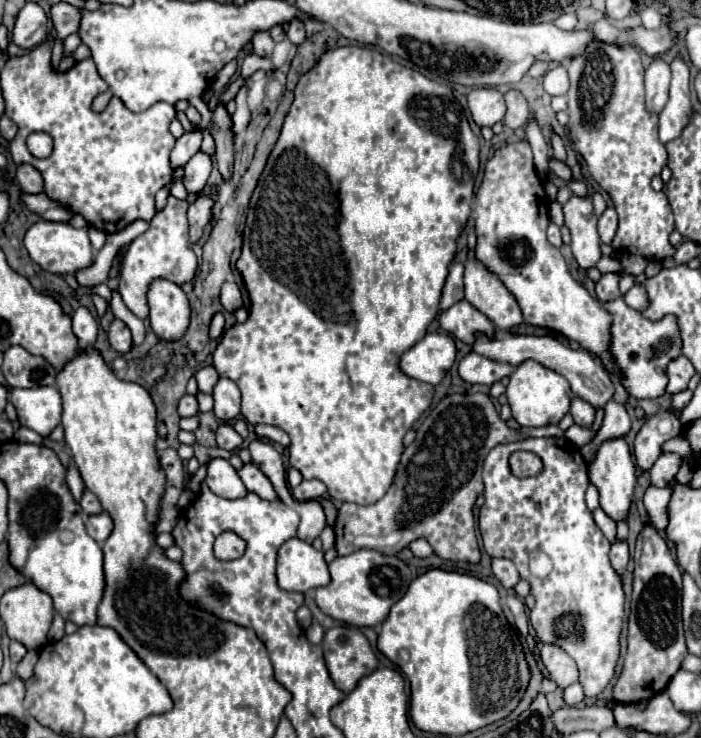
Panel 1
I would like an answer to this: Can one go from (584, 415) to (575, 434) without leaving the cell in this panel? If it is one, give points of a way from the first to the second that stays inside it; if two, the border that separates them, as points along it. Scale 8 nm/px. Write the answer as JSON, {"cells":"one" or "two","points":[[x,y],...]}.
{"cells":"two","points":[[573,424],[577,424],[578,426],[584,428],[591,428],[595,420],[596,412],[598,410]]}

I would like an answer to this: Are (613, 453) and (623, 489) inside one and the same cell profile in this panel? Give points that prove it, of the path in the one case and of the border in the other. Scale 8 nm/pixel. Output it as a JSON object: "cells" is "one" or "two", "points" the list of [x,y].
{"cells":"one","points":[[615,472]]}

